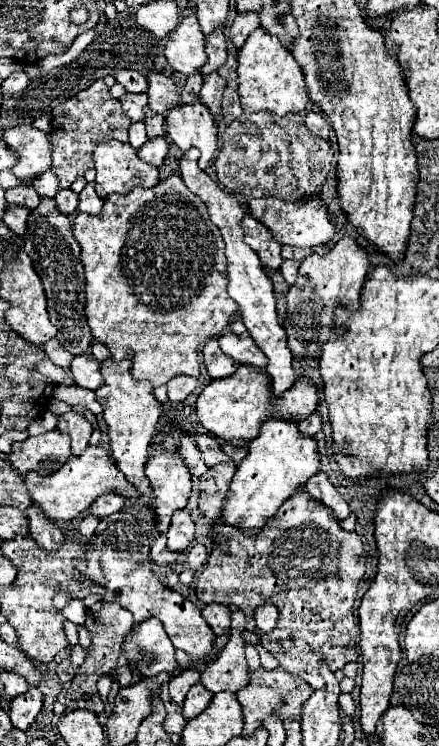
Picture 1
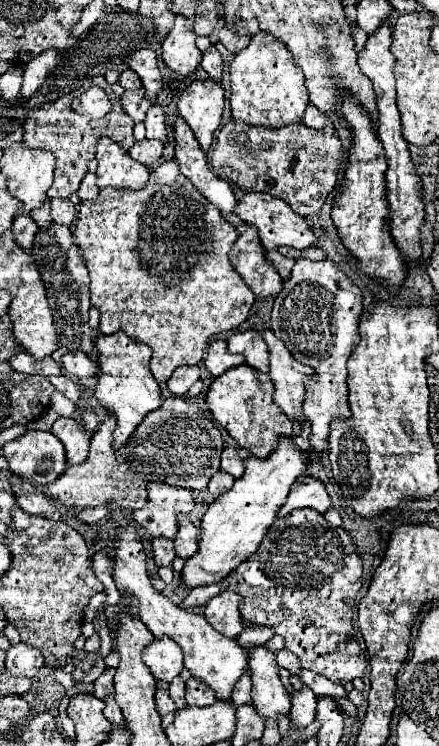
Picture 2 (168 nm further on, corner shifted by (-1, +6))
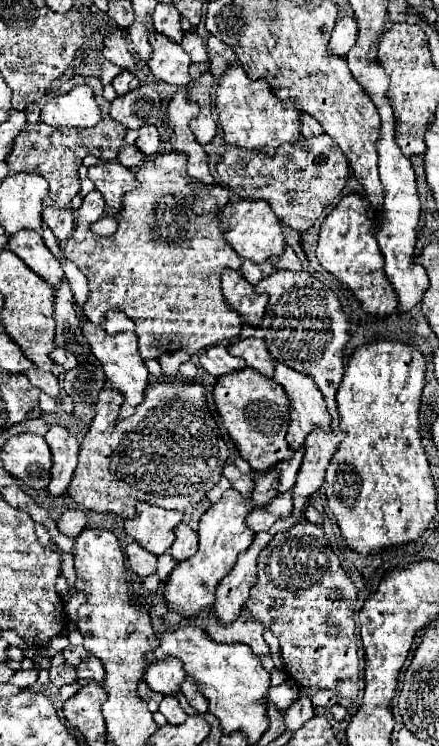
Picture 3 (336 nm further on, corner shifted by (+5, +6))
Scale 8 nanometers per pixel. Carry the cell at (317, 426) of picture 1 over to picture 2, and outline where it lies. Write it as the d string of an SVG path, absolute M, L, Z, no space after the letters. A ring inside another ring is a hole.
M307 422L307 424L303 424L301 436L295 436L295 438L293 438L293 444L295 444L301 452L307 452L307 450L309 450L309 432L311 432L311 428L309 428L309 422Z

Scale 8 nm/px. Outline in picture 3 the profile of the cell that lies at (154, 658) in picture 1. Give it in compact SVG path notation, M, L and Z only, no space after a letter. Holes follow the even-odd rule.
M171 656L147 664L143 672L143 680L149 684L149 688L161 694L177 694L183 678L183 664Z

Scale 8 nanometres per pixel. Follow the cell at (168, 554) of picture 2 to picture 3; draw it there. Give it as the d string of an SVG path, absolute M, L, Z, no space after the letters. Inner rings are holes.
M133 542L125 548L125 554L129 558L129 564L131 564L131 570L135 574L139 574L141 578L143 576L149 576L155 572L155 566L157 566L157 556L147 552L145 548L141 548L141 544Z

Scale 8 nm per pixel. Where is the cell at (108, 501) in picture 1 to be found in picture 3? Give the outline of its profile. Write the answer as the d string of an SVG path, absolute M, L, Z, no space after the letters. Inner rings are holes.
M67 510L67 512L59 518L57 528L59 528L63 534L75 538L75 536L79 536L81 530L85 528L85 522L87 522L87 516L85 516L83 510Z

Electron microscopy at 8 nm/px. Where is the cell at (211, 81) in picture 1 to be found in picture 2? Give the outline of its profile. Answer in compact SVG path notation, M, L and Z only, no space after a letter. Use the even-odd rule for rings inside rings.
M211 46L209 50L203 52L203 58L199 62L199 66L215 80L221 80L223 76L223 60L221 60L221 54L217 52L215 46Z

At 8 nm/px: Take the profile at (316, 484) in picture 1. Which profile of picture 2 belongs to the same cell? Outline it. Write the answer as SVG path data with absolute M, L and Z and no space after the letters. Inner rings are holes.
M311 476L297 478L295 484L291 486L287 502L281 506L281 512L277 516L279 518L289 516L297 508L313 508L321 514L327 512L331 508L331 498L329 498L325 486Z

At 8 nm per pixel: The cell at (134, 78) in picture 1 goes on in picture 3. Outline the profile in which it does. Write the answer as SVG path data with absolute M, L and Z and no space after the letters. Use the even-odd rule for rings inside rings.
M123 70L119 76L115 76L115 78L113 78L111 86L113 86L113 88L115 88L115 92L121 96L121 94L127 94L127 92L135 90L135 88L139 86L139 78L137 78L133 72Z

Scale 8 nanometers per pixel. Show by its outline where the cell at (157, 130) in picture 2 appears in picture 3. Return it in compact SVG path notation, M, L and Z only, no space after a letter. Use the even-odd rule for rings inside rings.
M145 124L139 128L139 138L135 146L145 154L155 154L159 150L159 132L153 124Z

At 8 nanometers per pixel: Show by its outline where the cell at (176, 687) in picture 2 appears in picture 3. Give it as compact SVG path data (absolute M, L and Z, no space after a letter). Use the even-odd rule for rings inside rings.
M165 696L163 702L161 702L161 706L159 706L159 712L167 718L169 724L181 724L187 718L187 714L181 708L177 696Z

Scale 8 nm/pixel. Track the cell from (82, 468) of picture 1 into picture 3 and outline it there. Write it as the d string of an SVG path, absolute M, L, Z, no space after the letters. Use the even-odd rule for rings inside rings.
M167 382L149 386L145 400L137 408L137 414L115 424L115 416L121 406L121 394L115 388L103 388L99 402L95 404L95 418L81 442L79 466L67 488L67 494L81 506L93 512L115 512L121 518L135 516L135 502L143 500L161 508L185 510L189 504L197 504L221 478L221 470L229 458L229 448L223 440L223 424L215 412L207 406L205 392L199 384Z

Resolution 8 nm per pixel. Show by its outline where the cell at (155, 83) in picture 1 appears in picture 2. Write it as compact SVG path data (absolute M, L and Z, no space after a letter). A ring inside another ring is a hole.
M135 50L129 56L127 64L141 78L147 96L155 98L163 90L163 78L161 78L161 72L157 68L156 52L153 50Z

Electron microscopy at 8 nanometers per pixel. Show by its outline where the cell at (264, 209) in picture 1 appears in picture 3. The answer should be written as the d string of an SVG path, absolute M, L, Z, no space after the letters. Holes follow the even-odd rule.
M237 200L219 212L219 220L223 224L223 230L227 230L227 240L233 246L233 250L239 252L241 258L249 258L253 262L263 262L271 256L279 256L285 248L285 236L283 236L283 224L273 214L271 206L265 200Z

